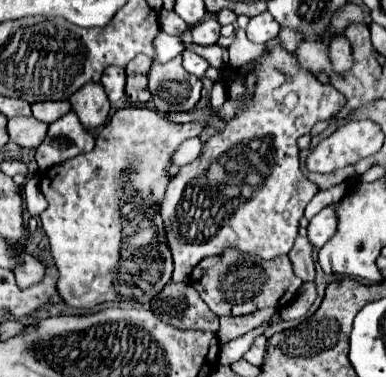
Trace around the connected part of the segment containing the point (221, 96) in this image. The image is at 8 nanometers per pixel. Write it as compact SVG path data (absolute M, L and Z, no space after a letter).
M216 81L216 83L214 83L210 103L212 103L212 107L216 107L216 109L226 101L226 89L224 89L224 87L226 87L226 85L224 85L224 81Z

